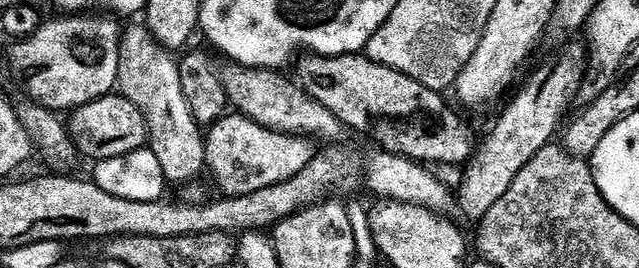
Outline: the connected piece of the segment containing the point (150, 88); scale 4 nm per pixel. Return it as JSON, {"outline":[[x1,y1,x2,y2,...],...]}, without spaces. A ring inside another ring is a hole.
{"outline":[[145,26,127,28,121,38,117,88,142,109,148,121,149,148,158,157,165,180,188,183,207,168,206,137,182,92,179,64,170,55,155,57,156,51]]}

